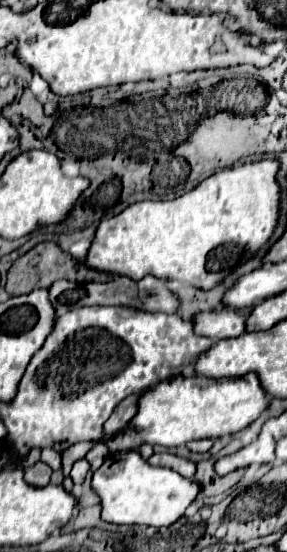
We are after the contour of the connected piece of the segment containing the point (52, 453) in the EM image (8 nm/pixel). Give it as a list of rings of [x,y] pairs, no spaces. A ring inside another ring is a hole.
[[[46,448],[46,450],[42,450],[42,456],[40,456],[40,460],[42,460],[44,464],[48,464],[52,470],[58,470],[58,468],[62,468],[62,464],[60,464],[60,454],[58,454],[56,450],[52,450],[52,448]]]

